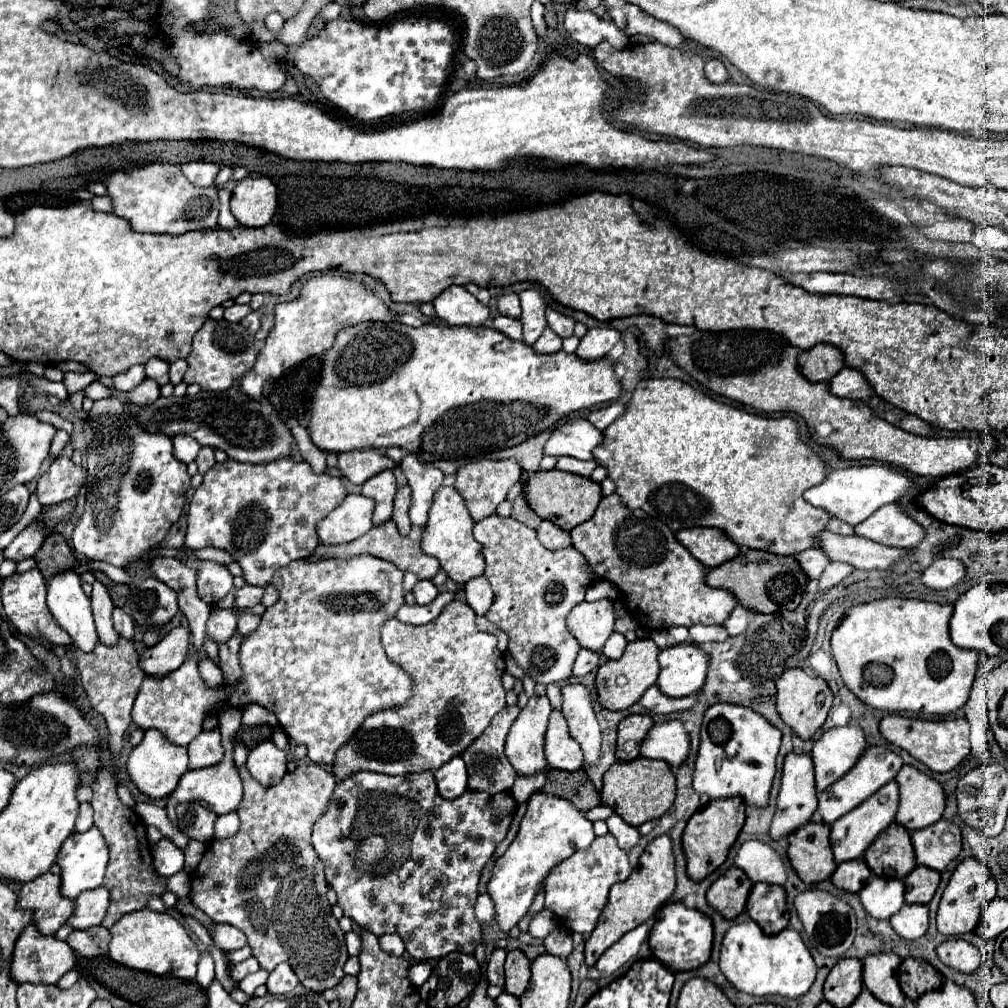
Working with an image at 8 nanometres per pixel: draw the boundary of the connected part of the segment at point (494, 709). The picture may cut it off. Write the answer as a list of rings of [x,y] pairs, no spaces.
[[[454,599],[444,607],[444,611],[424,625],[408,625],[398,619],[390,619],[382,627],[382,645],[386,655],[406,669],[414,679],[414,697],[396,709],[380,711],[370,715],[356,735],[336,753],[334,777],[336,783],[356,771],[378,771],[386,775],[406,775],[418,771],[434,771],[448,763],[452,757],[460,755],[468,745],[472,745],[484,729],[490,725],[492,717],[506,707],[502,673],[506,671],[504,653],[496,647],[496,637],[484,633],[476,627],[476,613],[470,605]]]

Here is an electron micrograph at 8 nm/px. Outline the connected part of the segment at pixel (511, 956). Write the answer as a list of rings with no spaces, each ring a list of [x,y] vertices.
[[[510,951],[506,957],[506,991],[522,995],[530,983],[530,961],[522,951]]]

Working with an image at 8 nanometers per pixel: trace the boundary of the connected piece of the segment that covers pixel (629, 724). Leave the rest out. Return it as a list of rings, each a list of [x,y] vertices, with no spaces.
[[[628,715],[618,725],[618,741],[616,741],[616,759],[634,761],[640,757],[640,743],[646,737],[648,729],[654,721],[648,715]]]

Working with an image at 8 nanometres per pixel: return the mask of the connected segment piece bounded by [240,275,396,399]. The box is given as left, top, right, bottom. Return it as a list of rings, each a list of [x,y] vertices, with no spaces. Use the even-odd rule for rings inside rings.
[[[326,275],[308,279],[302,287],[302,295],[296,301],[276,305],[276,325],[270,331],[264,349],[260,351],[256,367],[240,381],[240,389],[250,399],[266,399],[274,383],[290,367],[302,363],[308,357],[322,355],[328,347],[332,347],[340,329],[364,321],[396,321],[396,315],[392,315],[372,291],[366,291],[362,283]]]

